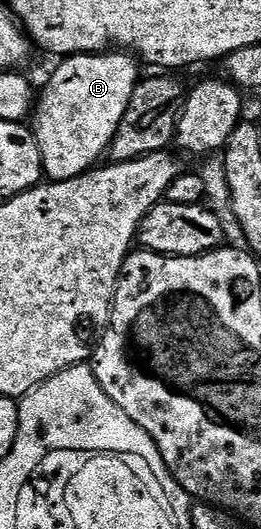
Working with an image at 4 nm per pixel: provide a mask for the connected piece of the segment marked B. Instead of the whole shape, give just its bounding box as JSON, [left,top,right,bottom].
[32,49,140,181]

